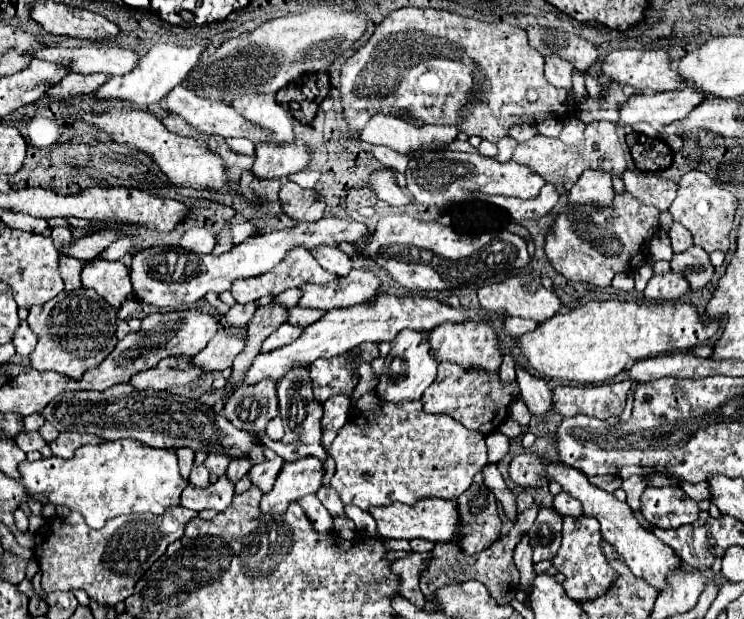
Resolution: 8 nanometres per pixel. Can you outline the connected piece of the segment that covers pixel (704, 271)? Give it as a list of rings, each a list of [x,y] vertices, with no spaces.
[[[691,246],[687,248],[687,252],[675,254],[671,258],[671,270],[683,272],[691,290],[701,290],[713,278],[713,272],[715,272],[707,252],[699,246]]]

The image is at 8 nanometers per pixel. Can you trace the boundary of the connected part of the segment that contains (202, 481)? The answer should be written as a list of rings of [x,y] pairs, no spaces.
[[[193,464],[193,468],[191,468],[191,476],[189,476],[189,482],[191,482],[193,486],[199,486],[199,488],[209,486],[209,472],[207,472],[205,464]]]

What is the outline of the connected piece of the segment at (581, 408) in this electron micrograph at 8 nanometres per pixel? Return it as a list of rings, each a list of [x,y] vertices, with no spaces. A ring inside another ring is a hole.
[[[625,380],[603,386],[555,386],[553,410],[561,416],[585,414],[607,420],[609,416],[619,416],[623,412],[631,384],[631,380]]]

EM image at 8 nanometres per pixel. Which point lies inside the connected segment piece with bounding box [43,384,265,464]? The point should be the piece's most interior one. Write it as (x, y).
(161, 419)

